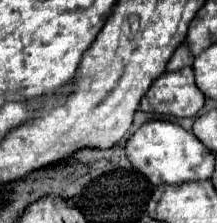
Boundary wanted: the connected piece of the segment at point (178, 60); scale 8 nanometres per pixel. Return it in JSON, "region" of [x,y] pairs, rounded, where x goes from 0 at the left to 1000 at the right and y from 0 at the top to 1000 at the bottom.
{"region":[[[829,202],[829,211],[802,229],[802,247],[783,256],[783,274],[774,274],[774,291],[765,291],[765,318],[839,309],[839,300],[857,300],[857,291],[885,291],[885,274],[894,274],[894,256],[876,247],[866,211],[857,211],[857,202]]]}

